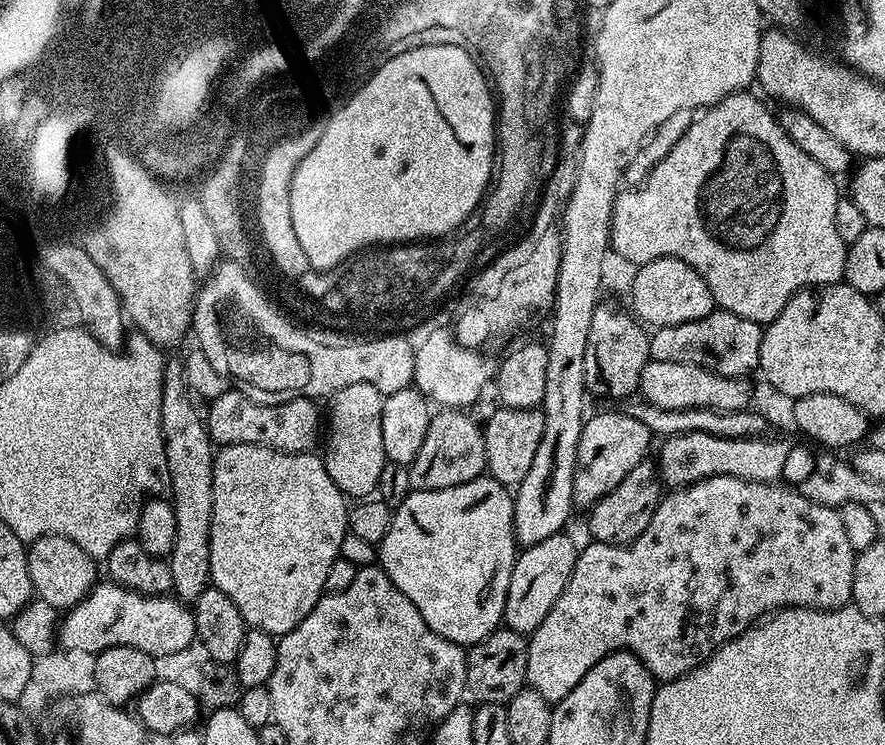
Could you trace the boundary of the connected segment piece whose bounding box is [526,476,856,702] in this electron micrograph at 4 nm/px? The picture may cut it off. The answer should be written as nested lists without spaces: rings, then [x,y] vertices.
[[[711,476],[684,488],[669,491],[660,501],[650,518],[650,526],[638,534],[638,538],[631,544],[598,544],[588,542],[588,545],[579,549],[574,570],[570,574],[570,582],[558,594],[558,602],[554,602],[550,614],[542,618],[542,626],[528,636],[528,657],[526,658],[527,687],[538,690],[542,698],[555,702],[566,698],[582,678],[602,658],[611,652],[633,652],[650,670],[650,674],[657,681],[667,682],[684,676],[698,665],[704,664],[728,640],[743,634],[761,618],[778,612],[782,608],[842,608],[852,599],[854,586],[854,562],[856,553],[852,551],[850,541],[846,538],[846,530],[842,527],[842,518],[839,511],[829,508],[827,504],[819,504],[815,498],[803,491],[791,492],[783,488],[783,483],[754,482],[746,478],[733,476]]]

